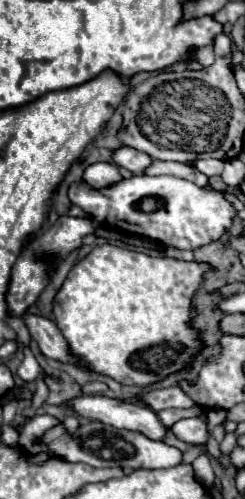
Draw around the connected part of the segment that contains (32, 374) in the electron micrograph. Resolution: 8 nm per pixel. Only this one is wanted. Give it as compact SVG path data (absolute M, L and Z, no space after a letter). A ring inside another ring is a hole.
M24 346L24 359L16 371L17 376L26 383L32 382L32 380L36 380L36 376L40 374L40 370L42 368L36 362L34 354L30 352L30 348Z

